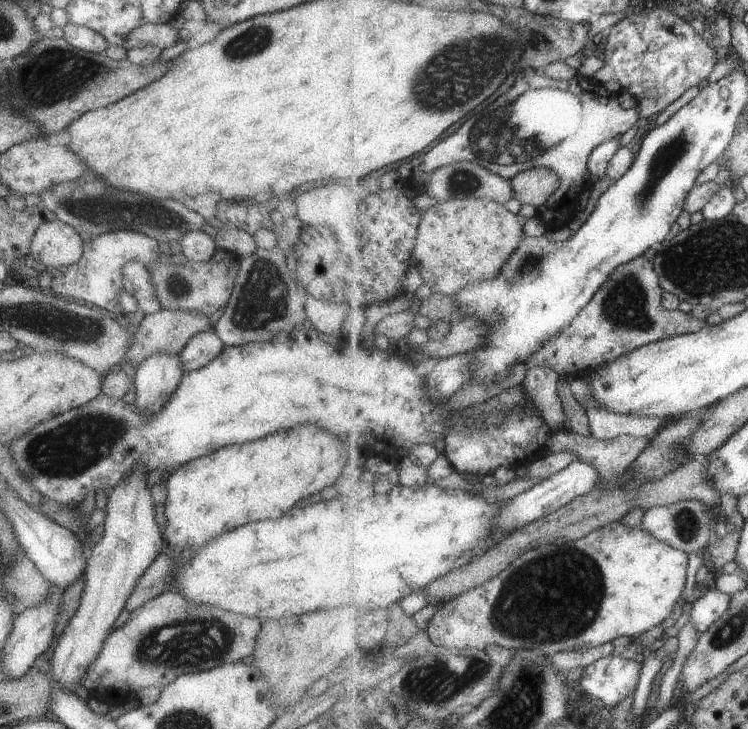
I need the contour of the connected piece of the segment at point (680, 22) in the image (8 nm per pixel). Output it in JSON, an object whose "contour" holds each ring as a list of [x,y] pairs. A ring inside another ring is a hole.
{"contour":[[[652,8],[641,12],[641,14],[631,14],[613,25],[606,33],[606,66],[597,72],[593,80],[600,84],[614,80],[621,85],[621,90],[628,91],[636,100],[640,116],[651,118],[655,114],[669,111],[675,100],[682,100],[683,94],[691,87],[698,87],[711,76],[715,71],[715,66],[720,62],[718,50],[709,42],[708,36],[699,34],[689,22],[679,18],[677,14],[669,12],[669,8]]]}

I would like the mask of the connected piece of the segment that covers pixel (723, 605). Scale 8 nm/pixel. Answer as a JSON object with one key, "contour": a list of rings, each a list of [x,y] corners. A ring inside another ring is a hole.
{"contour":[[[710,587],[693,602],[690,618],[699,633],[707,633],[730,610],[732,596]]]}

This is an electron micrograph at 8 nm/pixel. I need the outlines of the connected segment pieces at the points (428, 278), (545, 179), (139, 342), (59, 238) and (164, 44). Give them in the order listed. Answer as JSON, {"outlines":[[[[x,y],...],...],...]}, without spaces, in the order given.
{"outlines":[[[[454,199],[435,203],[424,214],[414,249],[418,273],[433,292],[452,296],[470,283],[495,279],[520,246],[523,221],[503,204],[486,199]]],[[[544,167],[517,172],[510,182],[514,199],[521,205],[528,204],[535,207],[537,211],[542,209],[560,185],[556,173]]],[[[160,309],[154,314],[143,316],[143,320],[136,329],[133,329],[132,342],[125,354],[124,361],[130,361],[133,366],[139,365],[143,359],[150,355],[161,351],[162,353],[170,353],[179,355],[183,346],[196,333],[209,331],[213,326],[209,324],[207,316],[194,311],[171,311],[168,309]]],[[[58,219],[44,221],[33,234],[28,260],[40,261],[46,268],[77,263],[83,241],[77,232]]],[[[146,23],[133,28],[122,40],[123,49],[143,47],[146,45],[166,49],[173,47],[177,41],[177,30],[167,23]]]]}

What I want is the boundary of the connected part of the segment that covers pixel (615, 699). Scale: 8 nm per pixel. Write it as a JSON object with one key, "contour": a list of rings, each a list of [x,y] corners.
{"contour":[[[647,653],[640,654],[636,658],[627,659],[620,655],[610,655],[588,665],[583,669],[580,686],[589,698],[599,699],[607,706],[615,706],[637,690],[641,670],[643,670],[643,656]]]}

